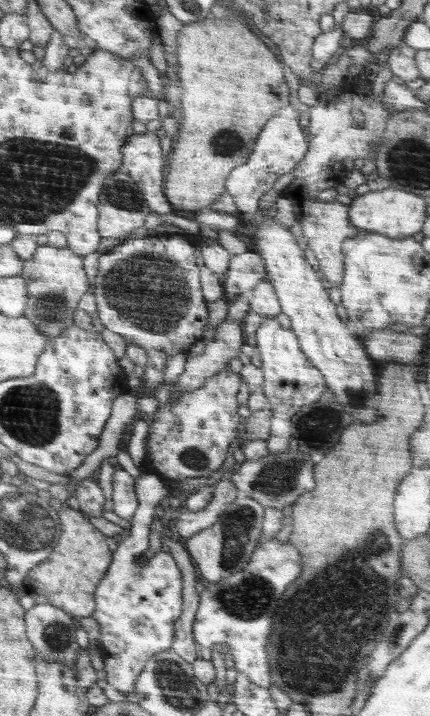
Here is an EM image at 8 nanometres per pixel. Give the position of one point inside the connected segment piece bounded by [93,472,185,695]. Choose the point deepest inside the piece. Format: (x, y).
(139, 606)

